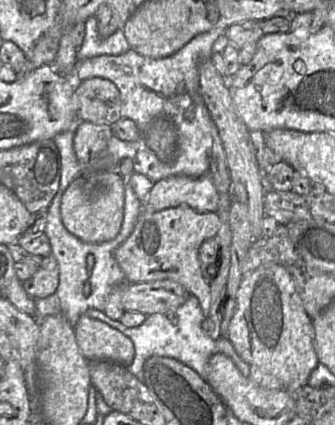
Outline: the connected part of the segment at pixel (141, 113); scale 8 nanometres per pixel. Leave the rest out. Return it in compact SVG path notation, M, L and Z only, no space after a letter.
M223 28L198 34L173 55L160 59L142 56L130 48L120 55L99 55L77 61L73 73L69 76L74 85L93 77L113 82L120 92L121 116L133 120L139 130L139 138L130 142L113 135L107 143L106 155L97 162L97 170L118 170L120 162L128 158L133 162L134 172L146 175L154 182L174 175L199 177L208 174L211 129L215 124L201 93L198 67L202 61L211 59L214 42L224 34L226 29Z

